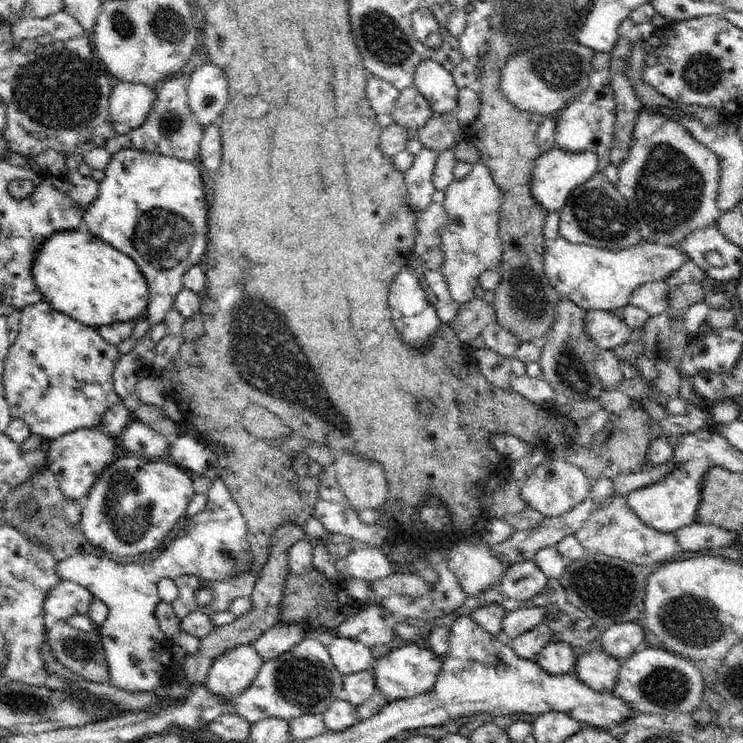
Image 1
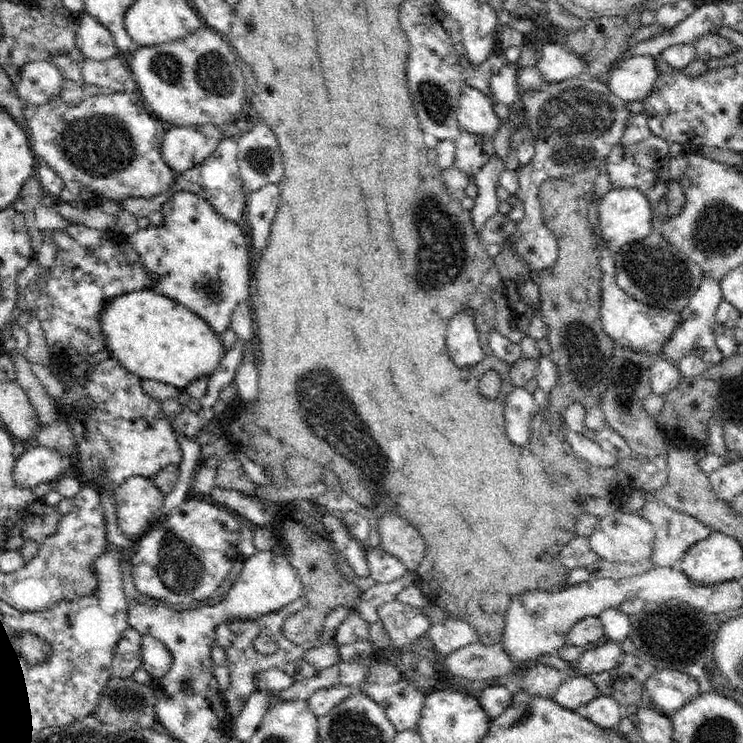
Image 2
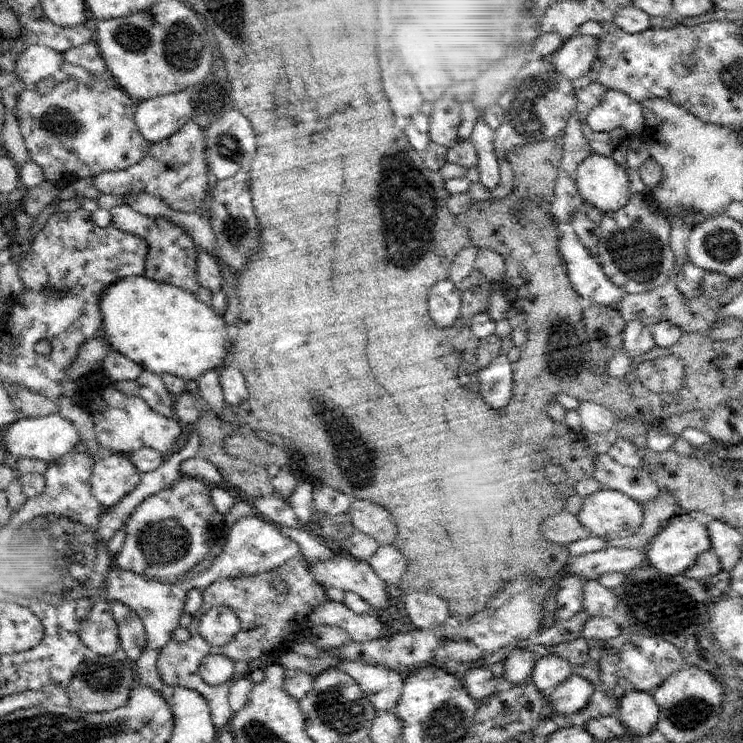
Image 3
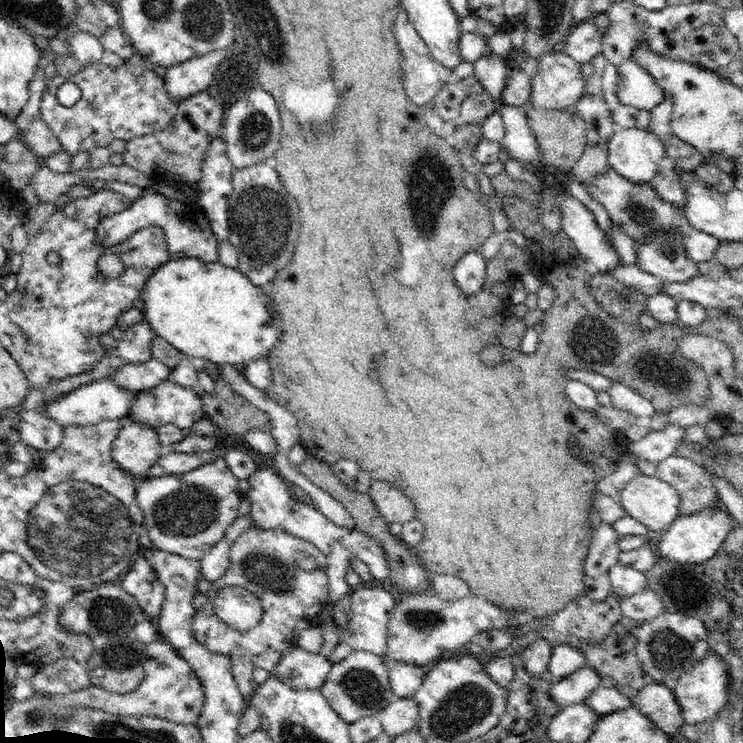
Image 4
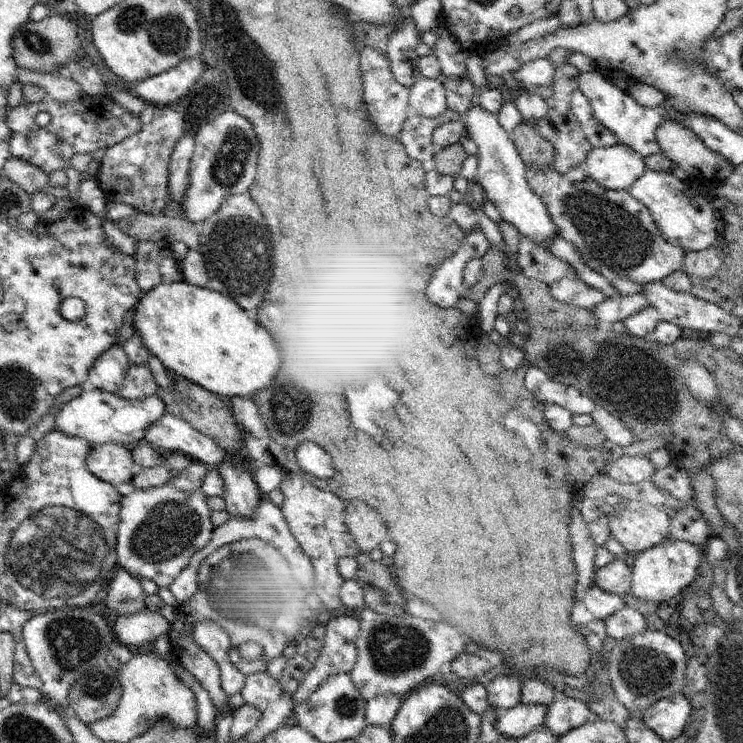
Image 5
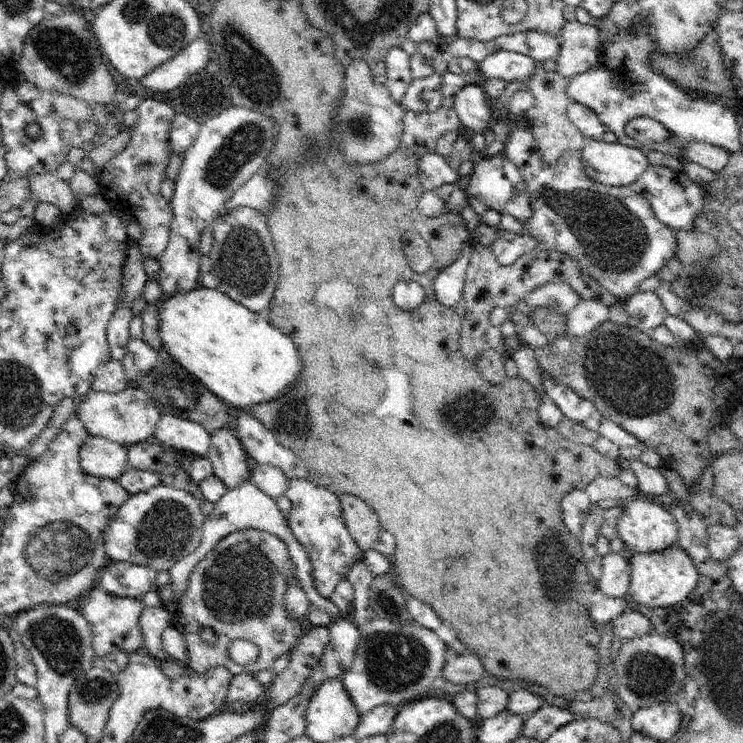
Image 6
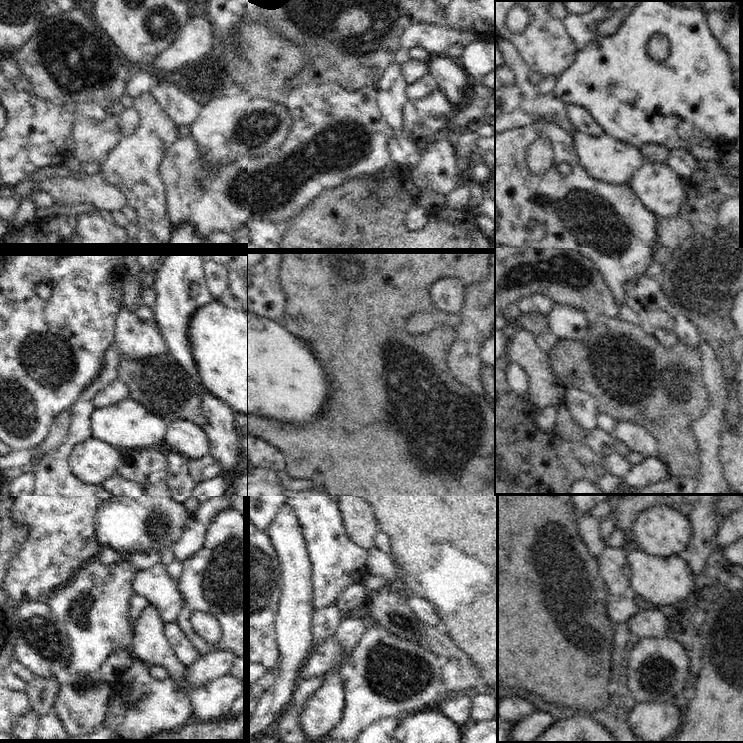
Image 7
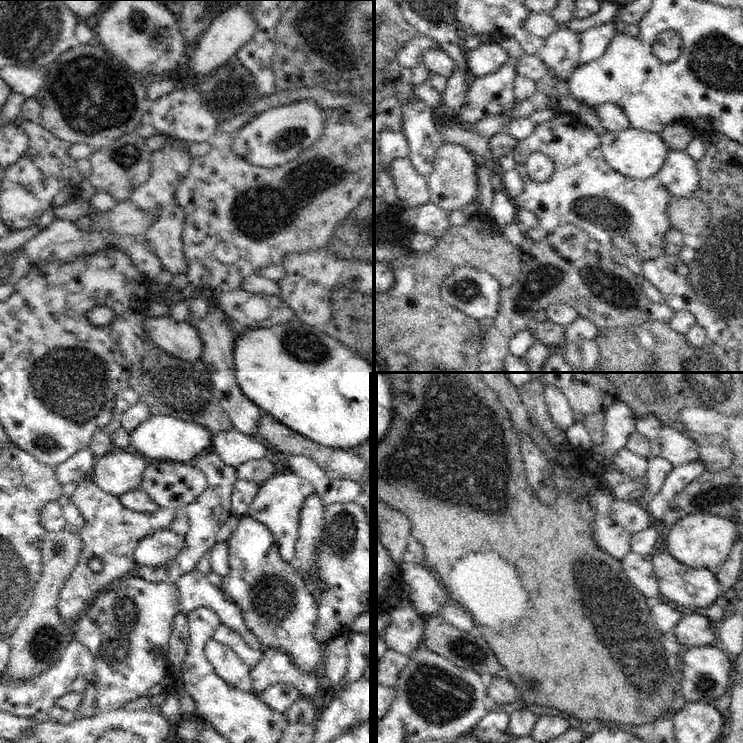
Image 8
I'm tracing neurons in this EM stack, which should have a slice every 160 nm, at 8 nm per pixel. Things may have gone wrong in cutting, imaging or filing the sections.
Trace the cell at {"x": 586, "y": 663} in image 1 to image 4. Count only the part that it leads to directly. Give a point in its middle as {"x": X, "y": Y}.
{"x": 658, "y": 702}

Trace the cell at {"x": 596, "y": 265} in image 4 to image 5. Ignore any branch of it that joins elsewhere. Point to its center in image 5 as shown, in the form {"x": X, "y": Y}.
{"x": 500, "y": 170}

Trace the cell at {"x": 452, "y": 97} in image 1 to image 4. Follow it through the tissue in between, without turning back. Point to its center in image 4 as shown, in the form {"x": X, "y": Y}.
{"x": 430, "y": 11}

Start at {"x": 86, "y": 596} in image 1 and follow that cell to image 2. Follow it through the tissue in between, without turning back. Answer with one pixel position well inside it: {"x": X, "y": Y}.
{"x": 126, "y": 661}

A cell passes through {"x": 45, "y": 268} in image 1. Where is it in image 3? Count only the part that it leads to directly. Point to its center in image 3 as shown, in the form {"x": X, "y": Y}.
{"x": 165, "y": 330}

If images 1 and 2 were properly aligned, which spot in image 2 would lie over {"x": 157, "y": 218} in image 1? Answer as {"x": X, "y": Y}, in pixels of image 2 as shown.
{"x": 209, "y": 269}

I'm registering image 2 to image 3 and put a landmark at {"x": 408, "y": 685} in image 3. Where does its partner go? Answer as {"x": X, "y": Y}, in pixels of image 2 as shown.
{"x": 426, "y": 711}

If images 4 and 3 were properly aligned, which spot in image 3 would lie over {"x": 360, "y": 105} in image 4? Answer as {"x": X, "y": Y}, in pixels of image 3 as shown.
{"x": 333, "y": 127}

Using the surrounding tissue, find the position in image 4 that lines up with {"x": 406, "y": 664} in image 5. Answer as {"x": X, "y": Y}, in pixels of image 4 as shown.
{"x": 429, "y": 642}

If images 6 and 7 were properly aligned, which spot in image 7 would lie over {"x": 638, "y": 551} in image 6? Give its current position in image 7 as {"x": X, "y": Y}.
{"x": 641, "y": 548}

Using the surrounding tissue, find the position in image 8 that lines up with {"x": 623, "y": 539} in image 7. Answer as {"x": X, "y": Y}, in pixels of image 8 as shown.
{"x": 661, "y": 545}

